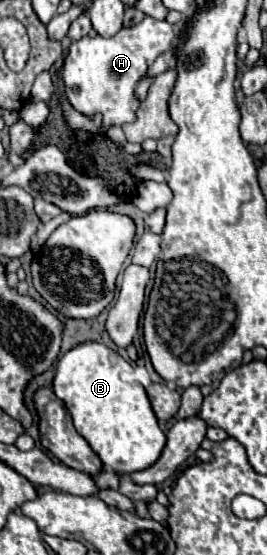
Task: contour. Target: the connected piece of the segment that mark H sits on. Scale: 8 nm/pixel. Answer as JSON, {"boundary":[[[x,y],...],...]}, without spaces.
{"boundary":[[[146,16],[140,24],[122,28],[112,38],[86,36],[72,42],[62,66],[62,80],[70,104],[84,116],[94,116],[100,112],[106,126],[122,126],[126,122],[134,122],[134,110],[140,106],[134,96],[134,88],[148,70],[148,66],[154,62],[154,58],[170,48],[172,38],[172,24]]]}

